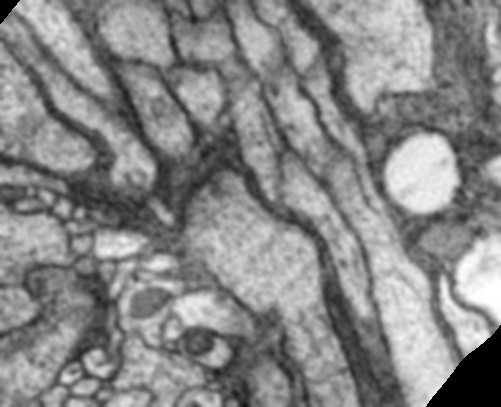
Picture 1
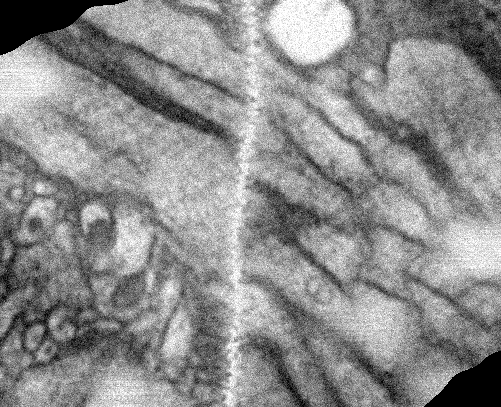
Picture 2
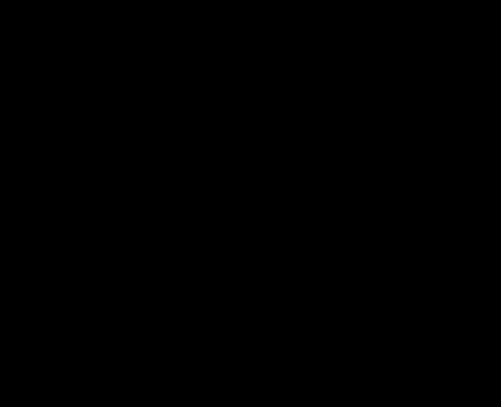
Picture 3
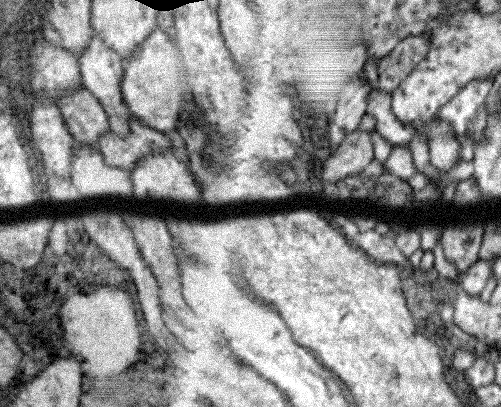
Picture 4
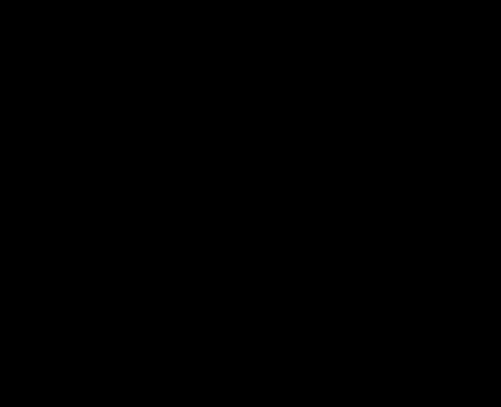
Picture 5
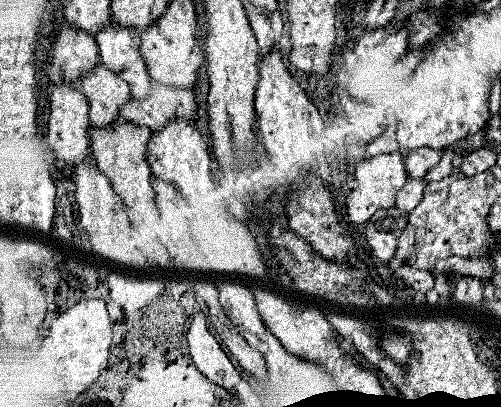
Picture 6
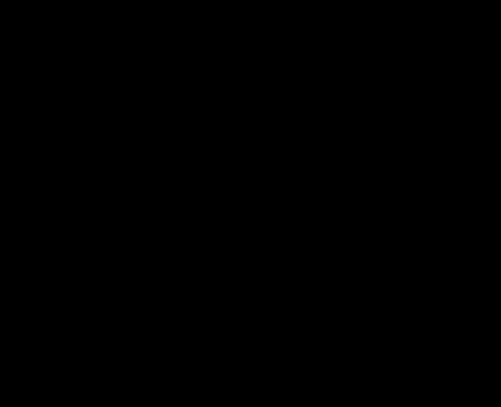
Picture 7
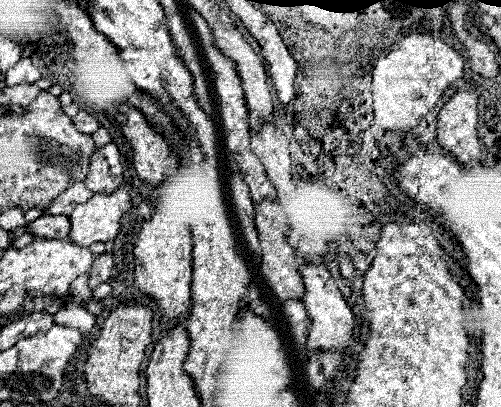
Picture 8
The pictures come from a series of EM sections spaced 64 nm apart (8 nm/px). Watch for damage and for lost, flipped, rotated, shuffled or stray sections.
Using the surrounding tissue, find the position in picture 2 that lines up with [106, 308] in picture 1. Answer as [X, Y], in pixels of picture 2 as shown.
[116, 330]

